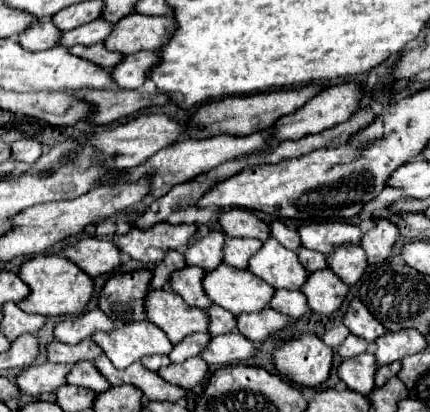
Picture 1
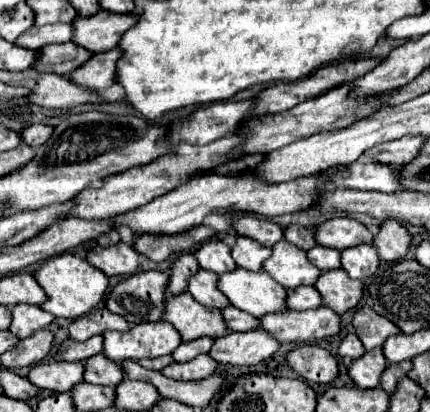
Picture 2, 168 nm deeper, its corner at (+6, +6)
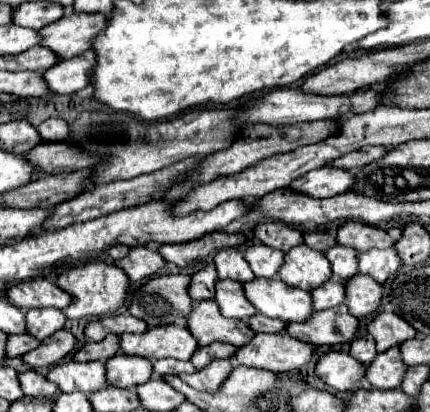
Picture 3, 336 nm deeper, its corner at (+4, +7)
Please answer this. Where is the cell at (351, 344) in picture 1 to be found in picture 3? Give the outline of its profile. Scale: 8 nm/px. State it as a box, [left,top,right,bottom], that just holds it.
[350,335,376,365]

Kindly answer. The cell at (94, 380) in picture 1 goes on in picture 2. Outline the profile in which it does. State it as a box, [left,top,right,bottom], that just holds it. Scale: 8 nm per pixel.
[84,354,124,386]

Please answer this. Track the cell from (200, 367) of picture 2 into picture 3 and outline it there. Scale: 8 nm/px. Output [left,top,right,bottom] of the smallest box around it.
[180,359,232,393]

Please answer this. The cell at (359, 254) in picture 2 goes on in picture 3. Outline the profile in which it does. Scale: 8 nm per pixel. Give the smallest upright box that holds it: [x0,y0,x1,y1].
[358,249,402,283]

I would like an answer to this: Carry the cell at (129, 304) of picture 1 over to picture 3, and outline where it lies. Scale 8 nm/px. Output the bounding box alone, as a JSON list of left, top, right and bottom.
[130,275,194,327]

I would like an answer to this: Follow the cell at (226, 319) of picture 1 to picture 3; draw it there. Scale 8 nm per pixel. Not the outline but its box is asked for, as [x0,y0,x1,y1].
[248,313,286,333]

